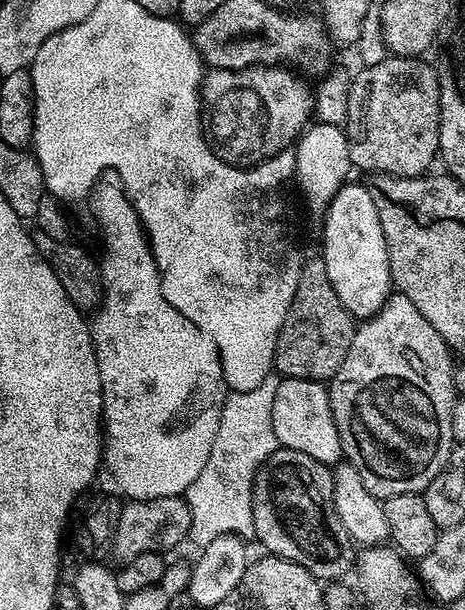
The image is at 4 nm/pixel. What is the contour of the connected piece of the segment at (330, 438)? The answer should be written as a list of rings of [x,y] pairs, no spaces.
[[[283,378],[276,389],[276,401],[272,401],[272,429],[278,438],[279,448],[304,453],[318,463],[334,465],[343,458],[340,445],[340,433],[336,429],[336,421],[332,417],[330,392],[325,382],[317,383],[311,379]]]

